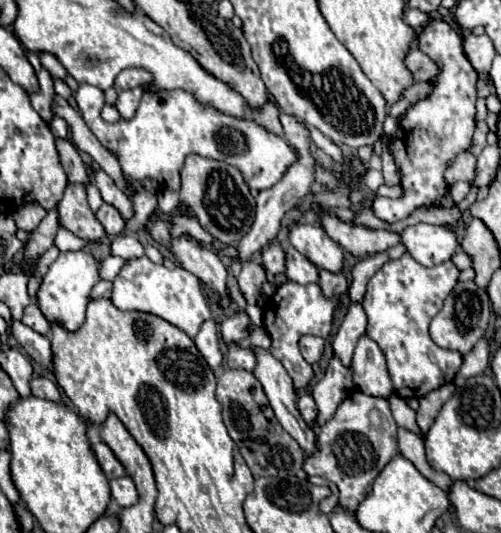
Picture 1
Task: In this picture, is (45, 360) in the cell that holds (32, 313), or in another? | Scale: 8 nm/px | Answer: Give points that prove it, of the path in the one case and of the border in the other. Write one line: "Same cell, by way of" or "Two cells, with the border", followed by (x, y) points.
Two cells, with the border (20, 321), (24, 325), (26, 325), (26, 327), (31, 327), (34, 331), (36, 331), (36, 333), (40, 333), (40, 335), (50, 338)

